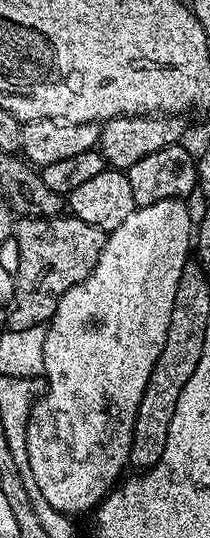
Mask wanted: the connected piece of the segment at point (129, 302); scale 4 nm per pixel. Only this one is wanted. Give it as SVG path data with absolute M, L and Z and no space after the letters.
M183 200L159 201L153 205L142 205L136 208L122 223L122 227L111 230L107 234L102 255L98 255L98 263L94 271L82 283L78 283L62 297L56 308L56 314L52 320L47 322L47 333L45 335L45 359L43 376L48 376L48 394L44 398L37 400L29 415L28 430L26 431L26 446L29 447L30 468L34 473L35 492L39 500L54 507L54 511L77 515L95 510L103 502L104 498L117 488L118 482L125 476L124 468L129 468L132 460L132 441L136 435L136 416L142 403L142 397L146 391L147 384L154 367L160 362L162 351L166 347L168 332L170 331L170 319L174 311L176 302L176 292L178 283L182 279L182 271L185 265L189 264L188 248L194 245L194 221L188 214L188 209L184 206Z

